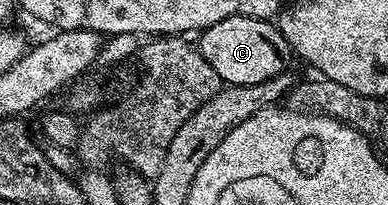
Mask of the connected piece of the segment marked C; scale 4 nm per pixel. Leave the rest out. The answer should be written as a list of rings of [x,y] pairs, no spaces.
[[[230,16],[213,26],[204,28],[198,33],[197,47],[205,62],[209,62],[213,70],[217,70],[220,81],[224,85],[265,82],[277,74],[288,71],[287,59],[292,59],[293,56],[291,47],[287,45],[287,39],[280,34],[278,27],[271,20],[258,20],[252,16]]]

